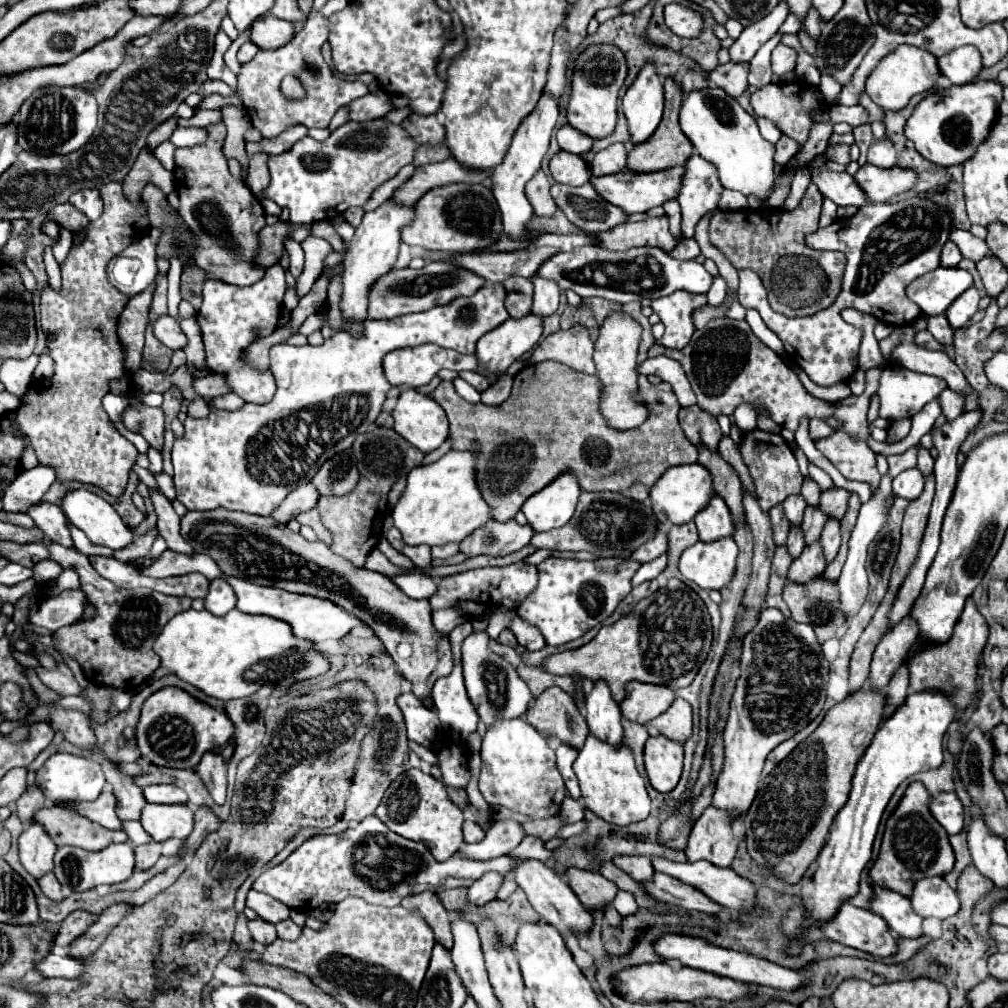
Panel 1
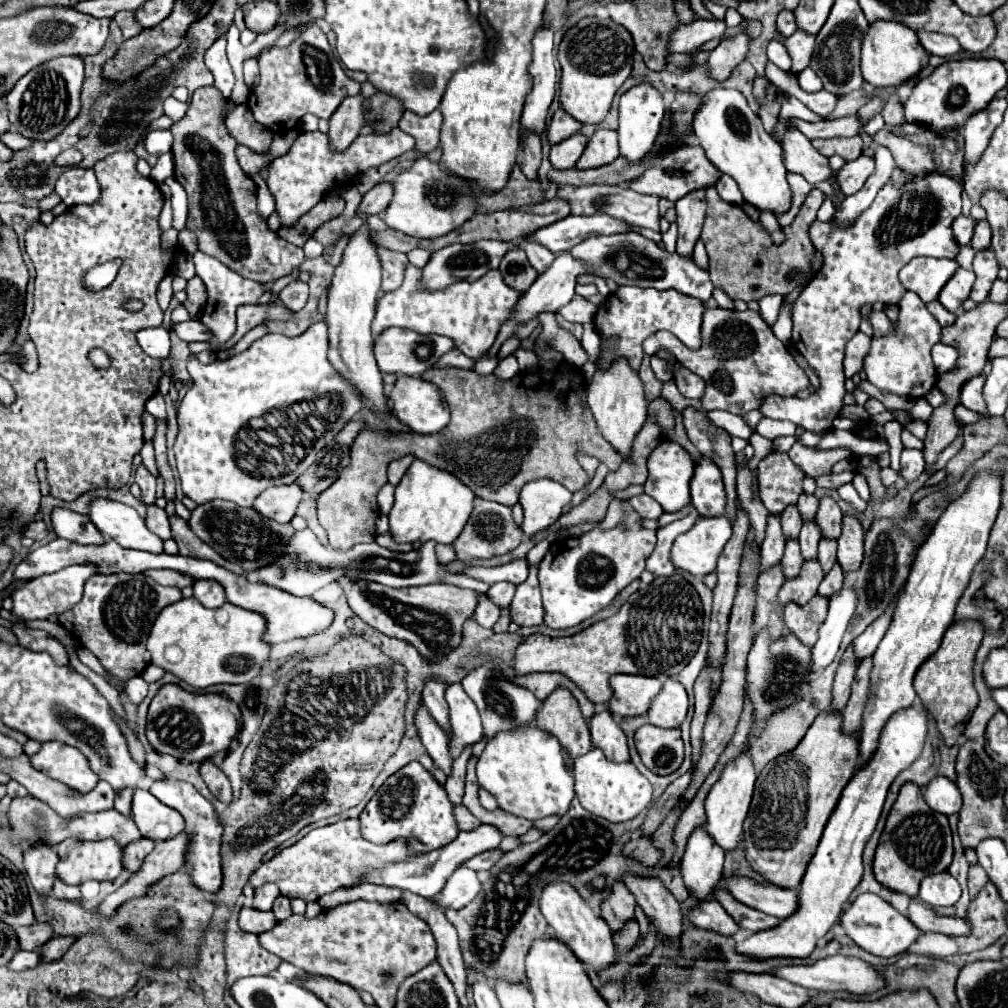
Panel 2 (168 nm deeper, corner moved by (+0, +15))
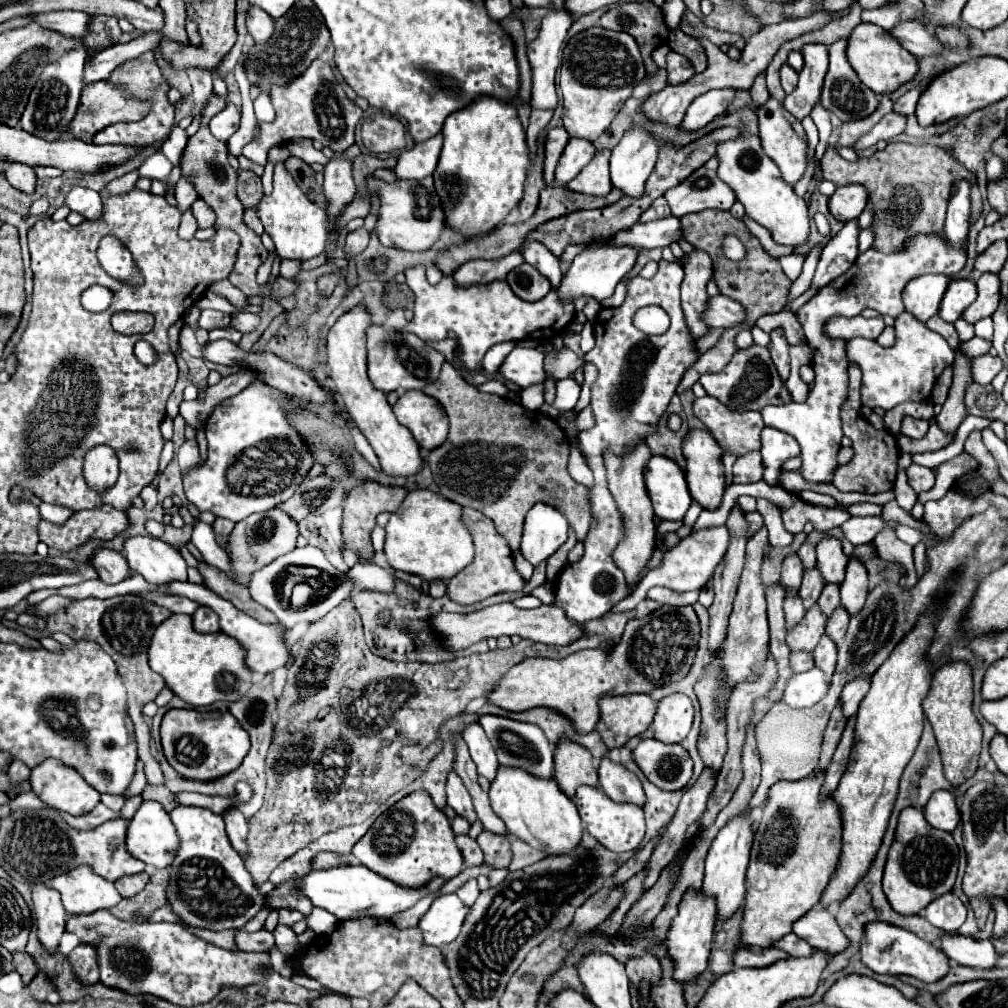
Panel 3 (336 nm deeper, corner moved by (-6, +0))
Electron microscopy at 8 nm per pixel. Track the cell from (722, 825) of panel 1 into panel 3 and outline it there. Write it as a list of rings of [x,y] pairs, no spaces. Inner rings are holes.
[[[688,889],[686,895],[682,897],[682,903],[678,905],[678,915],[672,921],[672,927],[668,931],[668,951],[674,957],[676,969],[674,977],[682,983],[692,981],[698,973],[706,969],[708,955],[710,955],[710,943],[712,943],[712,933],[714,933],[714,923],[716,923],[716,899],[708,897],[702,893],[702,889]]]

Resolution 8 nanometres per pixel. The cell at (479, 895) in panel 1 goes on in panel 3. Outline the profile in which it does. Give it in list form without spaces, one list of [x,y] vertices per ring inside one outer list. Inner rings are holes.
[[[456,893],[436,897],[428,913],[418,923],[424,933],[424,941],[434,947],[448,945],[458,937],[468,913],[470,907]]]

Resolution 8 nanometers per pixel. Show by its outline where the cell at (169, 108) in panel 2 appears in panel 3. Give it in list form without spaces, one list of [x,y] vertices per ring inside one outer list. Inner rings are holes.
[[[176,125],[176,127],[172,129],[172,133],[170,133],[170,137],[164,141],[162,153],[164,153],[174,165],[178,165],[180,155],[182,155],[182,151],[184,151],[184,147],[186,147],[186,141],[188,141],[186,131]]]

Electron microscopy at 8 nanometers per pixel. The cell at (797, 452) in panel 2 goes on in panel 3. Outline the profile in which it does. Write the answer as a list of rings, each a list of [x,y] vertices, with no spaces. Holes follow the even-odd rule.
[[[850,363],[850,385],[848,385],[848,399],[842,407],[842,431],[844,436],[852,439],[852,449],[854,449],[854,457],[838,467],[834,471],[834,481],[838,485],[842,485],[842,491],[860,491],[860,493],[882,493],[882,491],[890,491],[894,487],[894,479],[896,479],[896,465],[898,465],[898,443],[896,437],[888,431],[878,431],[874,429],[862,415],[860,415],[860,407],[862,407],[862,397],[860,397],[860,387],[862,387],[862,375],[860,375],[860,367],[856,363]]]

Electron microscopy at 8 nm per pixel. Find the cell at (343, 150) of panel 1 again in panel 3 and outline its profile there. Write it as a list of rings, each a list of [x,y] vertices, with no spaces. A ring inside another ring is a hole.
[[[282,163],[274,167],[274,191],[258,203],[258,217],[264,223],[264,231],[272,237],[280,257],[288,259],[312,259],[326,247],[326,213],[302,193],[292,175]]]

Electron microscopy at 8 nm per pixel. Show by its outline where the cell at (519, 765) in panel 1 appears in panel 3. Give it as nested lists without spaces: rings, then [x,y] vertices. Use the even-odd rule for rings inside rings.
[[[500,765],[494,781],[490,783],[488,795],[494,813],[504,821],[508,833],[530,843],[534,849],[560,855],[580,843],[582,823],[578,809],[574,801],[558,787],[554,777],[538,777],[520,767]]]

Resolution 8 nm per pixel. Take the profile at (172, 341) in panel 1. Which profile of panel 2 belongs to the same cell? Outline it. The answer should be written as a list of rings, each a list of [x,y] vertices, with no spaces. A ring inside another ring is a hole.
[[[186,320],[182,324],[176,324],[174,332],[184,342],[206,342],[206,340],[210,340],[210,332],[206,332],[206,326],[200,320]]]

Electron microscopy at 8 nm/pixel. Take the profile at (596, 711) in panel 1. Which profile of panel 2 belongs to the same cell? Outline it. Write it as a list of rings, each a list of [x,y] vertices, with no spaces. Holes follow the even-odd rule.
[[[608,710],[598,712],[590,720],[590,734],[592,734],[592,744],[600,748],[608,760],[614,760],[614,762],[630,760],[628,746],[626,746],[626,734],[620,730],[618,722]]]

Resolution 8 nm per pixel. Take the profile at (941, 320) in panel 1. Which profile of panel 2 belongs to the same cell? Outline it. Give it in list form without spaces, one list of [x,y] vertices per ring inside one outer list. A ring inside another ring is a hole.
[[[934,300],[934,302],[930,302],[930,304],[926,304],[928,306],[928,310],[932,312],[932,316],[940,322],[940,326],[950,326],[950,324],[954,324],[954,320],[956,320],[956,314],[952,314],[952,312],[948,312],[938,300]]]

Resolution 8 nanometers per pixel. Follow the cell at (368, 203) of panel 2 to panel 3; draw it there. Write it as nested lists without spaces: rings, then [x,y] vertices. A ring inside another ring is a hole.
[[[364,227],[348,233],[348,237],[346,237],[346,253],[360,253],[360,251],[364,251],[368,241],[370,241],[370,233]]]

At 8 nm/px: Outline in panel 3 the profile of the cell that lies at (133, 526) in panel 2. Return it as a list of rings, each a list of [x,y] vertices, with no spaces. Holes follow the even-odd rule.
[[[128,537],[124,541],[122,555],[132,571],[144,575],[150,583],[186,581],[186,561],[176,547],[154,537]]]

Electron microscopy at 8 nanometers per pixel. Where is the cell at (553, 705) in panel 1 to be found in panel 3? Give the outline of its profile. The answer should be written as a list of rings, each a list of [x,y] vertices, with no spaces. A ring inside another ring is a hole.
[[[562,737],[554,749],[554,779],[560,783],[560,789],[568,797],[572,797],[576,787],[584,783],[596,785],[598,771],[590,751],[584,745]]]

